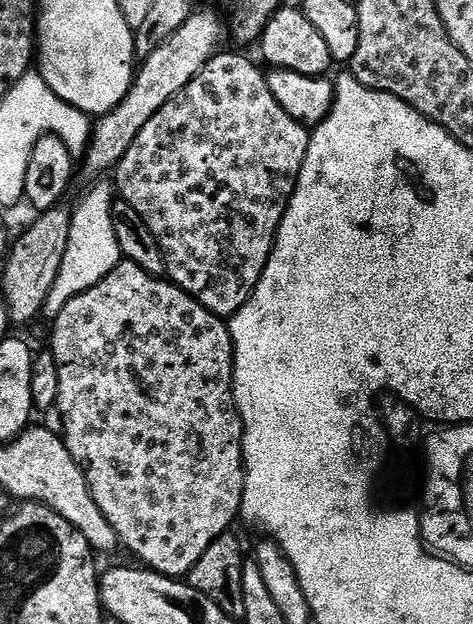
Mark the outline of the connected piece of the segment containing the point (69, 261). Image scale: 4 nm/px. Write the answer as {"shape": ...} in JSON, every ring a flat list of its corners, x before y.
{"shape":[[111,184,96,185,72,209,72,222,70,223,70,243,66,243,66,255,62,258,62,271,58,271,58,279,54,279,54,287,50,287,48,298,44,304,43,316,54,319,82,291,90,291,114,267,119,265,122,258,118,239,114,239,114,225,112,223,112,202,114,189]]}

